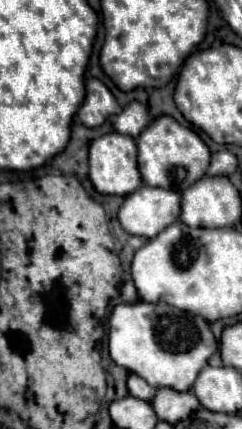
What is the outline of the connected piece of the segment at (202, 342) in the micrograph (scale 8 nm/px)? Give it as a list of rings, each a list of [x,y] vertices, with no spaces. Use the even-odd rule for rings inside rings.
[[[120,304],[110,316],[110,356],[118,366],[142,376],[154,388],[174,388],[176,392],[190,390],[198,372],[206,366],[216,350],[216,338],[210,324],[194,314],[182,312],[168,304]]]

